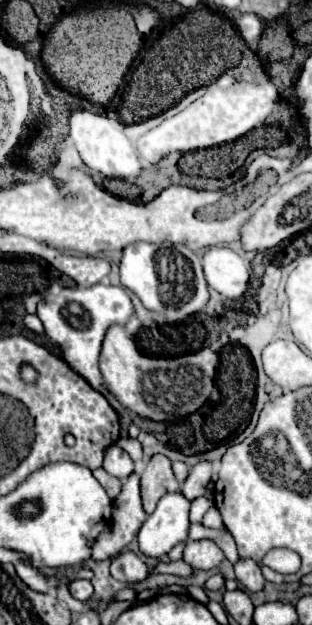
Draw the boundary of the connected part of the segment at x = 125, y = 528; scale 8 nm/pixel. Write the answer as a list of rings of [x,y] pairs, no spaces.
[[[132,472],[122,482],[122,490],[114,500],[110,530],[102,532],[92,544],[92,558],[106,560],[122,552],[138,534],[144,520],[146,512],[142,510],[142,500],[140,500],[140,476],[138,472]]]

